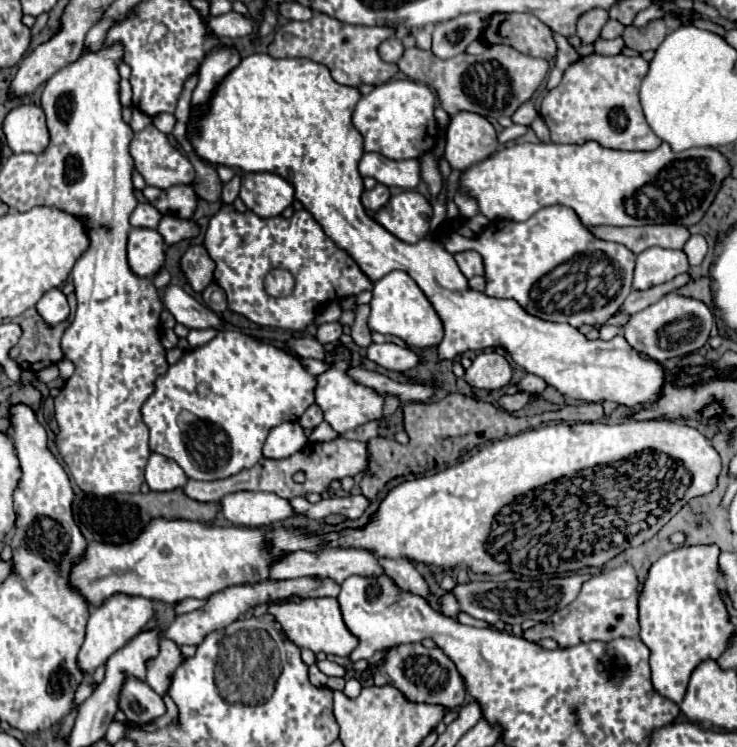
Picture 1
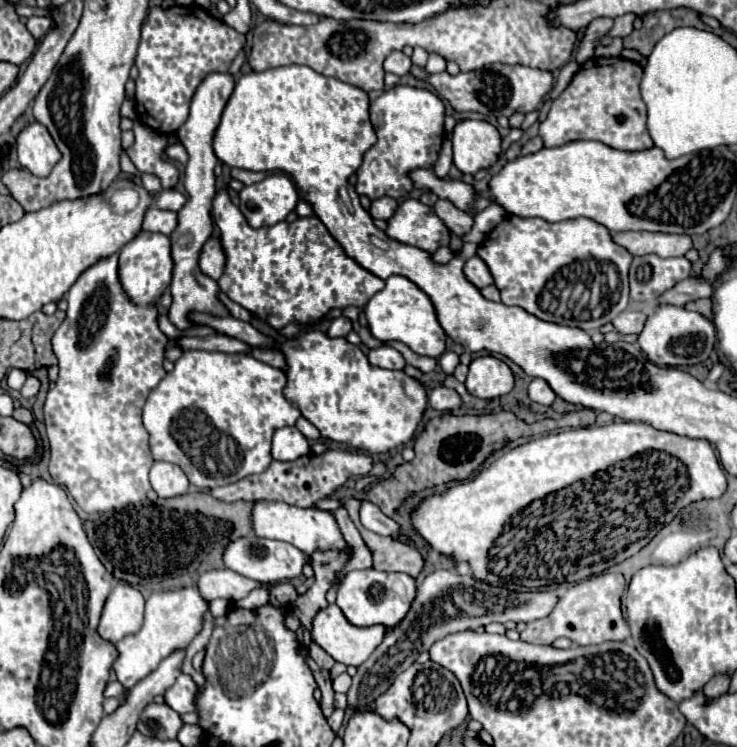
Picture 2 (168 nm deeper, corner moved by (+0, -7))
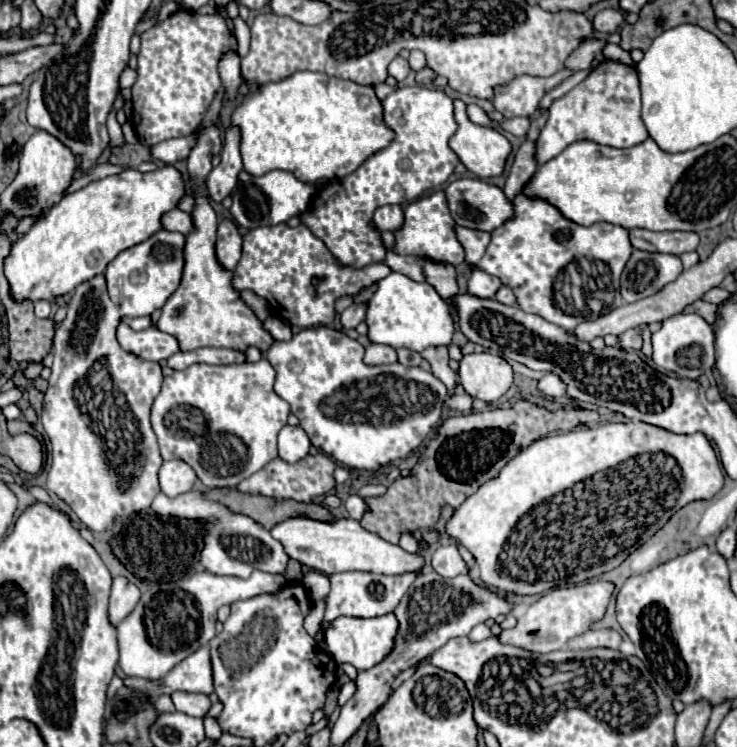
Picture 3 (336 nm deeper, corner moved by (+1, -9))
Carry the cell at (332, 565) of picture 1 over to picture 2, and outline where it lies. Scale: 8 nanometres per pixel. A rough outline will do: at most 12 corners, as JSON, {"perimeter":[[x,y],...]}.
{"perimeter":[[251,533],[223,549],[243,577],[279,583],[309,563],[285,541]]}

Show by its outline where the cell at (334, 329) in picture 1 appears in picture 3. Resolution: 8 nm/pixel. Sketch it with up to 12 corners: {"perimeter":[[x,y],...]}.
{"perimeter":[[350,305],[340,315],[344,329],[366,317],[366,305]]}

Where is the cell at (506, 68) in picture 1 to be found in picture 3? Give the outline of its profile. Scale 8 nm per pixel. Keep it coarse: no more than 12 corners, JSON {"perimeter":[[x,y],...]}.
{"perimeter":[[574,72],[518,75],[494,87],[492,105],[506,119],[530,117],[542,95]]}

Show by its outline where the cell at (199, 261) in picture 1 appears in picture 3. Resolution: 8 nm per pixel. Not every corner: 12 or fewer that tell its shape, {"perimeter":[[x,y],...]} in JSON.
{"perimeter":[[234,221],[218,225],[216,257],[232,271],[240,261],[242,237]]}

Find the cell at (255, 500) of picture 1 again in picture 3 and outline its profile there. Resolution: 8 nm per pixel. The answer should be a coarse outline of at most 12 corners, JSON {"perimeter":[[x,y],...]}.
{"perimeter":[[300,515],[270,535],[324,575],[422,569],[420,555],[354,519]]}

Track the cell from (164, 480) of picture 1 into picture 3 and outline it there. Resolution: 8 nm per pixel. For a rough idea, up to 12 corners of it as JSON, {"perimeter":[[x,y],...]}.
{"perimeter":[[180,459],[164,461],[160,491],[168,497],[188,493],[196,473]]}

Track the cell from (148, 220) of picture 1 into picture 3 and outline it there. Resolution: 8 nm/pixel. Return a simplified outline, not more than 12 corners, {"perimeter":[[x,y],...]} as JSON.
{"perimeter":[[180,209],[162,215],[162,229],[188,235],[192,217]]}

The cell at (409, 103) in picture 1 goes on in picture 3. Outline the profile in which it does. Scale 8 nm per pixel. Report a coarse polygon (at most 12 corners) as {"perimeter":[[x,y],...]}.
{"perimeter":[[452,99],[382,101],[392,143],[326,183],[302,223],[338,261],[384,261],[374,209],[418,199],[458,165]]}

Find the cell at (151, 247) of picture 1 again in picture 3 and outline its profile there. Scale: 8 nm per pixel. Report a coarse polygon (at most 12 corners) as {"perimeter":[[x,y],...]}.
{"perimeter":[[162,229],[104,271],[124,317],[176,291],[184,235]]}

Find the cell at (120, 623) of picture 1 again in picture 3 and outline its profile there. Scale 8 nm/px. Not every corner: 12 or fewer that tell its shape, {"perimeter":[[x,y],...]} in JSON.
{"perimeter":[[116,577],[110,593],[110,623],[134,611],[140,589],[128,579]]}

